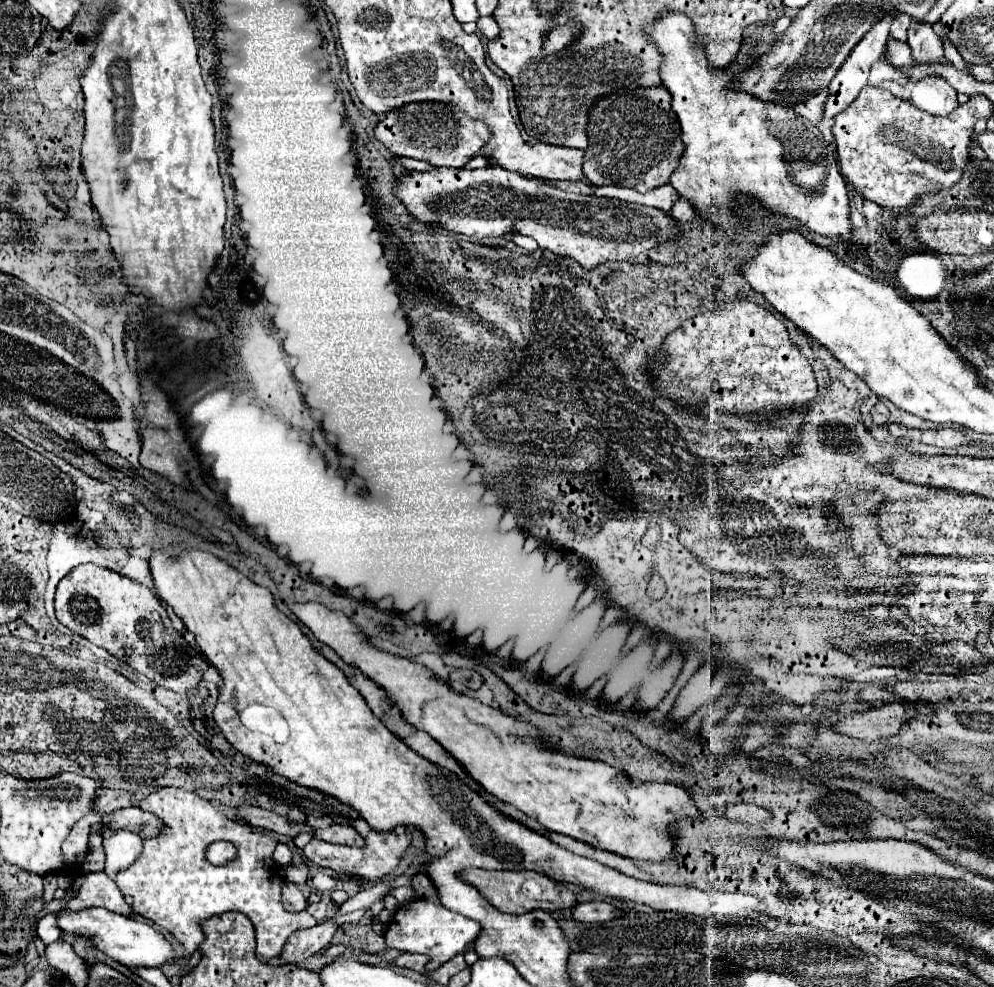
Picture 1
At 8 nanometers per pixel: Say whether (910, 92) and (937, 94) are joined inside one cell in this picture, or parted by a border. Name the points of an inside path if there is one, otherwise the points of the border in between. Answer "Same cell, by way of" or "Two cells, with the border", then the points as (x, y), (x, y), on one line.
Same cell, by way of (924, 94)

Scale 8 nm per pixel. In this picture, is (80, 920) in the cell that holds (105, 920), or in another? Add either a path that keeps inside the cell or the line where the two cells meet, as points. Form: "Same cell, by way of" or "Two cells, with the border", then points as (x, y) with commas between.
Same cell, by way of (90, 925)

